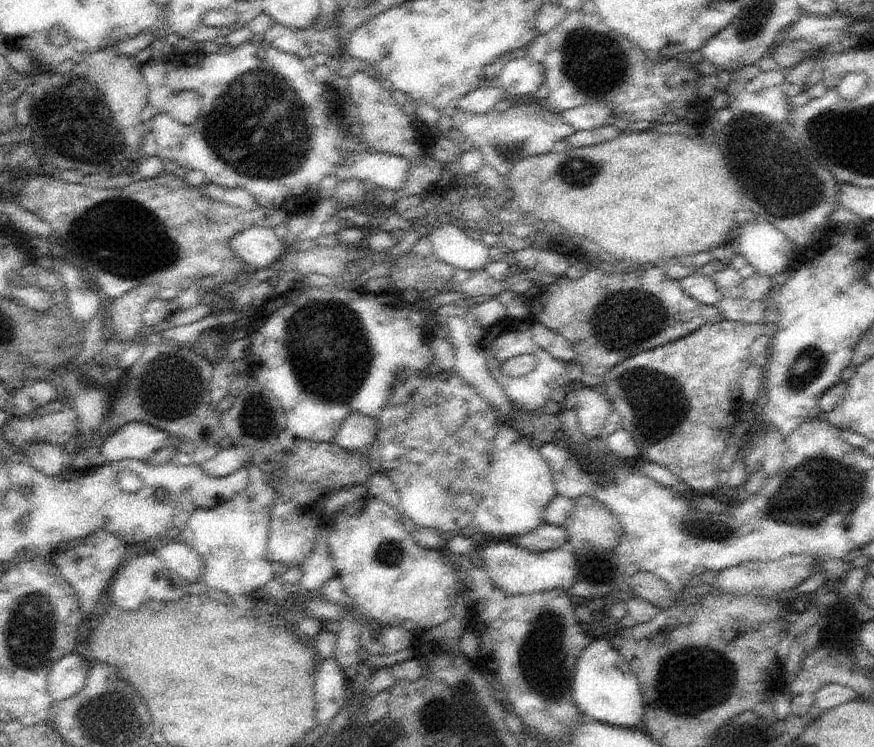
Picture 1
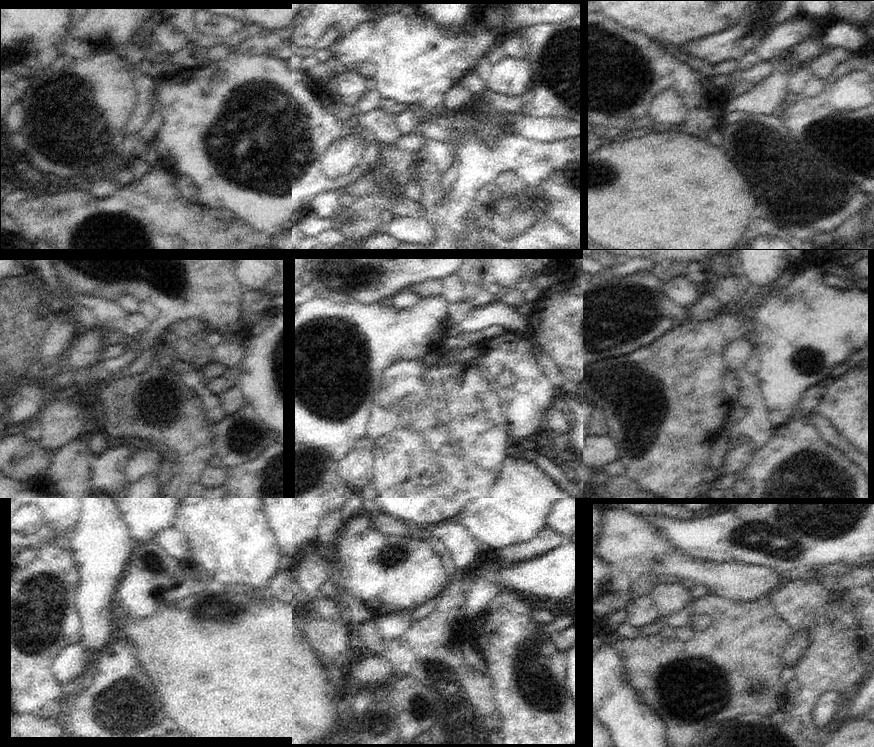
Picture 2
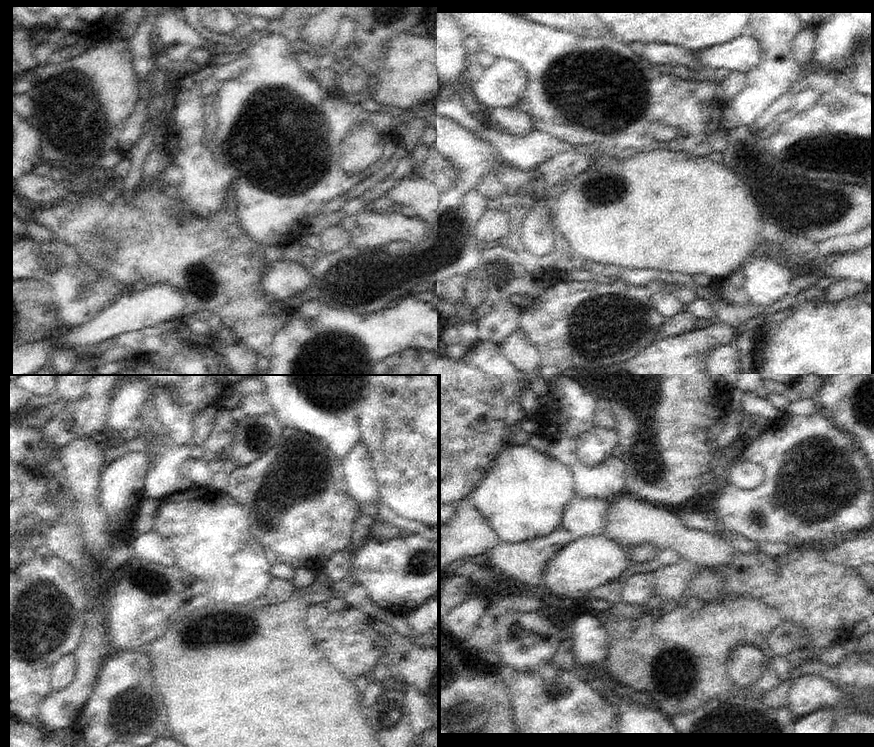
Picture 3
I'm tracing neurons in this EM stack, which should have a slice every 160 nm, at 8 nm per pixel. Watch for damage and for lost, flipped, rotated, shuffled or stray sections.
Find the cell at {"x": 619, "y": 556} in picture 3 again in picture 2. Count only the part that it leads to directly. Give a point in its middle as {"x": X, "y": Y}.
{"x": 559, "y": 574}

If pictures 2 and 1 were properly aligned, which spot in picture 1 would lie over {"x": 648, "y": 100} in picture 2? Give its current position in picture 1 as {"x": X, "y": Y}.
{"x": 643, "y": 100}

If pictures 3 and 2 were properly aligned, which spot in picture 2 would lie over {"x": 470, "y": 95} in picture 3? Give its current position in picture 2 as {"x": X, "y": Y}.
{"x": 471, "y": 87}

